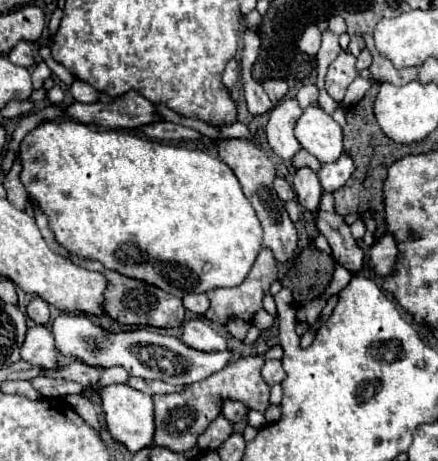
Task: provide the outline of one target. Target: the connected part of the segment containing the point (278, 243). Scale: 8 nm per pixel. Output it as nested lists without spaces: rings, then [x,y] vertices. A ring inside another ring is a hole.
[[[231,138],[231,140],[219,142],[219,158],[235,172],[235,176],[239,178],[239,184],[243,188],[243,194],[249,198],[249,202],[253,204],[253,208],[259,216],[259,222],[263,226],[263,248],[269,248],[277,262],[285,262],[285,260],[293,258],[293,254],[297,250],[297,230],[285,210],[285,204],[273,190],[275,168],[273,168],[273,162],[269,160],[269,156],[249,140]]]

